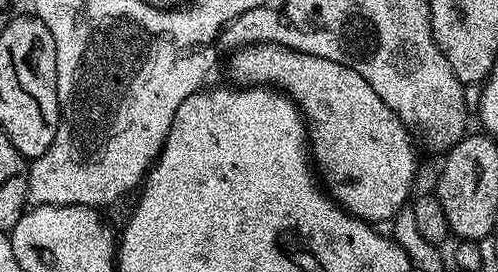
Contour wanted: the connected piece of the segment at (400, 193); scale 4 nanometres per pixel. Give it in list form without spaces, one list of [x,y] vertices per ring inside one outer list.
[[[273,42],[241,46],[231,51],[227,62],[228,74],[237,87],[275,88],[296,103],[308,128],[310,158],[318,171],[319,181],[326,187],[328,197],[338,202],[353,218],[369,224],[381,224],[394,217],[404,205],[404,209],[409,205],[413,197],[412,185],[416,182],[416,146],[408,135],[411,134],[409,127],[395,112],[386,108],[386,104],[382,104],[382,96],[378,96],[378,92],[374,92],[374,88],[370,88],[354,68],[346,68],[346,64],[338,64],[322,56],[302,54]]]

